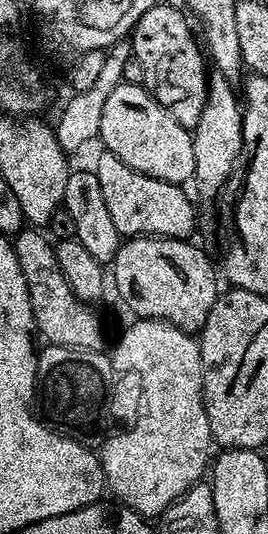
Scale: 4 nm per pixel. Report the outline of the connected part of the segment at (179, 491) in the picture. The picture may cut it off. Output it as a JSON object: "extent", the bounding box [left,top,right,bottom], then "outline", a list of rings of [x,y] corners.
{"extent":[99,319,214,517],"outline":[[[136,319],[121,333],[116,348],[110,351],[110,358],[112,365],[136,367],[140,375],[144,375],[146,389],[140,409],[142,417],[136,425],[136,431],[111,442],[103,442],[99,448],[104,482],[107,490],[113,491],[120,498],[117,500],[137,515],[159,517],[175,499],[181,499],[201,482],[210,467],[214,440],[204,408],[204,370],[200,364],[200,344],[189,332],[178,329],[172,323],[163,323],[161,319]]]}

